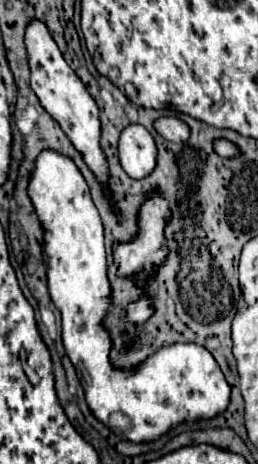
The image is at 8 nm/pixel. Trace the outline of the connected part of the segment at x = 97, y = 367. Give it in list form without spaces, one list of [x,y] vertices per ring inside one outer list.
[[[41,150],[35,168],[29,178],[27,194],[33,202],[37,220],[43,228],[43,258],[47,264],[47,286],[49,296],[53,304],[61,312],[61,336],[63,346],[77,368],[79,382],[85,390],[85,402],[91,410],[91,414],[109,426],[113,412],[125,412],[133,420],[133,430],[125,434],[125,438],[131,438],[133,442],[153,442],[167,434],[171,428],[183,424],[183,422],[199,422],[199,420],[211,420],[223,410],[227,410],[231,400],[231,386],[227,384],[223,372],[219,370],[219,364],[211,356],[211,352],[199,344],[173,344],[165,346],[153,356],[149,356],[137,370],[115,370],[109,362],[109,330],[101,326],[101,320],[107,312],[107,298],[109,298],[109,280],[107,280],[107,264],[105,264],[105,242],[103,242],[103,224],[99,218],[99,212],[91,200],[89,186],[75,166],[75,162],[55,150]]]

